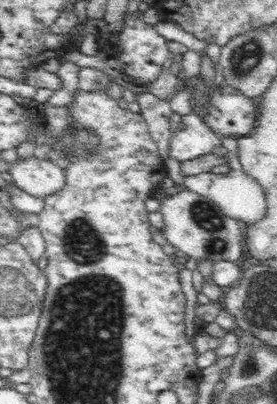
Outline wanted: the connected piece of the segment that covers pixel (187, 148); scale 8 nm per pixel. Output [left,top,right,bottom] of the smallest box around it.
[170,110,222,163]

